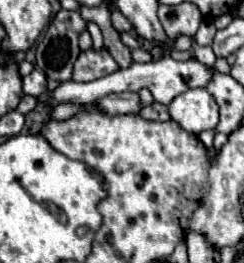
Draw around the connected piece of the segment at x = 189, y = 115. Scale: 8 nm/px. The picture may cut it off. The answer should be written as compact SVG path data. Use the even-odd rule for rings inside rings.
M205 88L187 90L175 96L169 104L169 114L187 132L193 134L199 134L203 130L215 130L219 122L219 108Z

